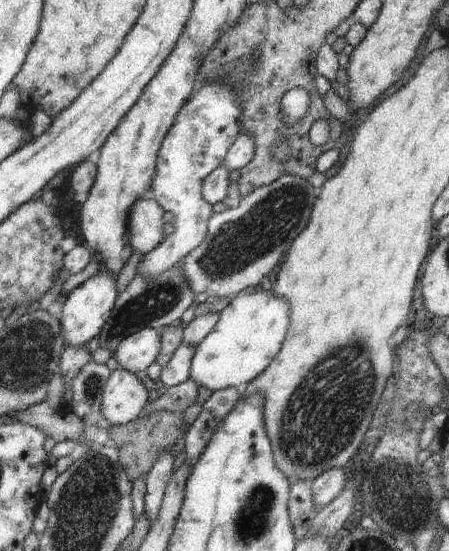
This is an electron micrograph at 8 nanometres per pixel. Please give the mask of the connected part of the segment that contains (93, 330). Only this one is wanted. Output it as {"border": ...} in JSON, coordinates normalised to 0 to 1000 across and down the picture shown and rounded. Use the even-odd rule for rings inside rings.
{"border":[[[220,492],[151,537],[138,554],[136,574],[129,574],[136,592],[134,606],[149,628],[163,632],[189,628],[203,615],[218,612],[265,535],[258,506],[261,501],[238,492]]]}

